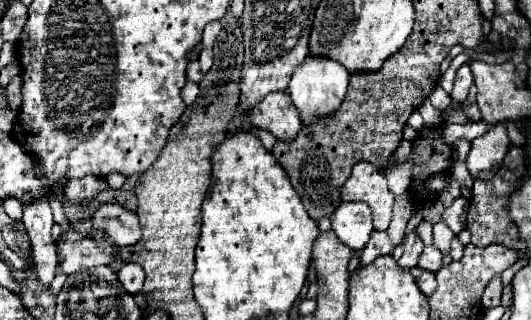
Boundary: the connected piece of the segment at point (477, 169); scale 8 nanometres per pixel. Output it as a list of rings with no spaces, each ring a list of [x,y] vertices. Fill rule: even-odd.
[[[494,124],[486,134],[474,138],[470,142],[470,152],[466,156],[466,166],[474,178],[490,178],[502,162],[506,150],[510,146],[504,124]]]

